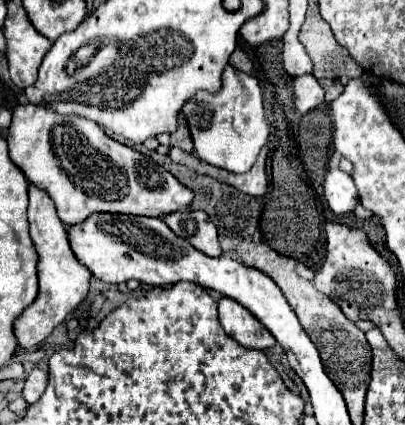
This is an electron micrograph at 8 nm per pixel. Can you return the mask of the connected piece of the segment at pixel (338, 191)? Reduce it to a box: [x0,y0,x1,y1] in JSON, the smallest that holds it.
[325,169,359,215]

